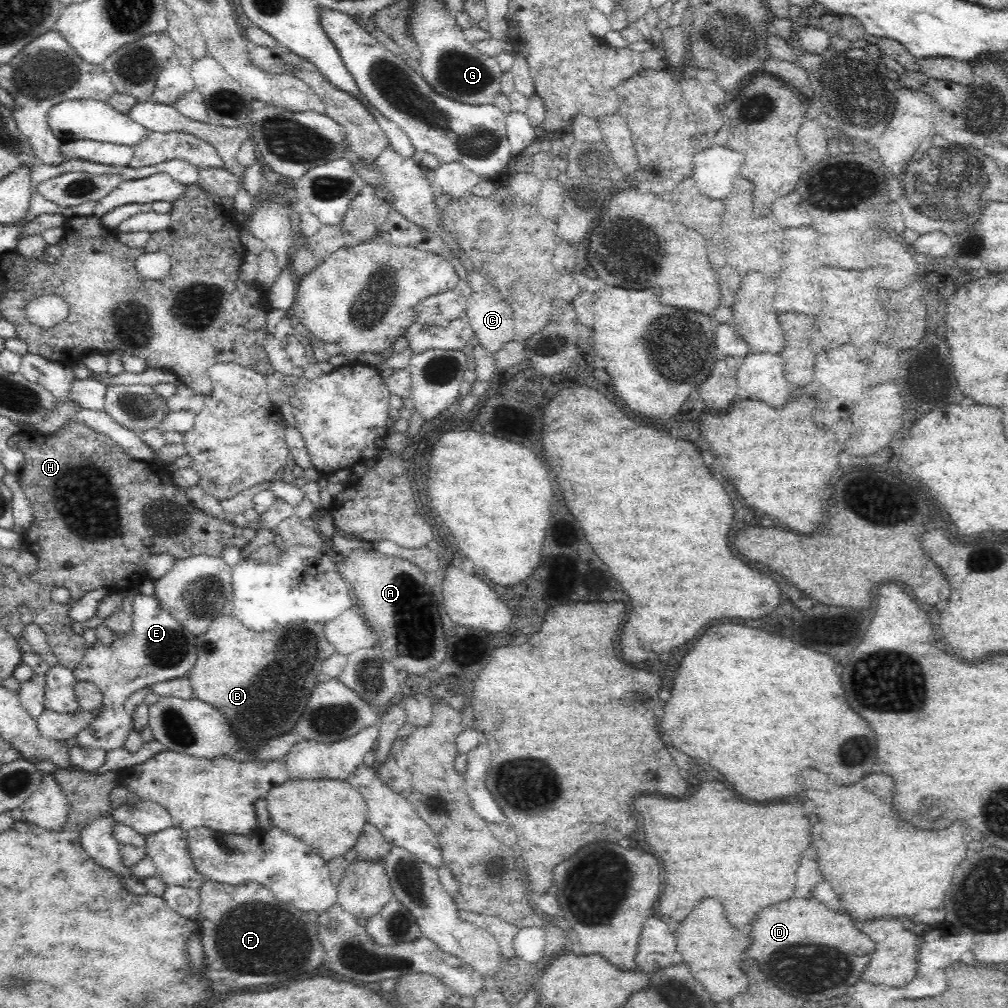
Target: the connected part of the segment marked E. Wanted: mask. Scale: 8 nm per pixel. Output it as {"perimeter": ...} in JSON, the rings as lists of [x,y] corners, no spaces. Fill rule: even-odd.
{"perimeter":[[[137,589],[132,598],[132,610],[132,632],[126,637],[114,638],[110,645],[98,642],[90,646],[82,662],[72,670],[77,681],[92,682],[102,693],[98,714],[75,736],[82,748],[106,752],[122,748],[133,728],[131,717],[122,708],[126,699],[140,688],[172,678],[187,677],[197,661],[197,637],[183,628],[167,609],[160,607],[156,597],[144,595]]]}

